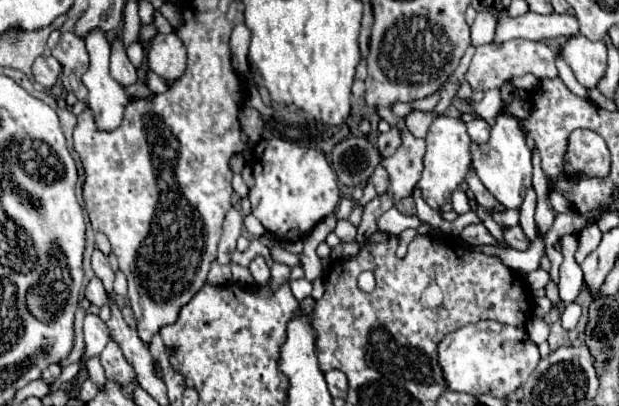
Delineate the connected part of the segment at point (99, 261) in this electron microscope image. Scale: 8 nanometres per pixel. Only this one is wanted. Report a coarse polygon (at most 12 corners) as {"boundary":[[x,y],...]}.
{"boundary":[[99,249],[93,251],[91,263],[95,275],[103,281],[107,293],[113,291],[115,273]]}

